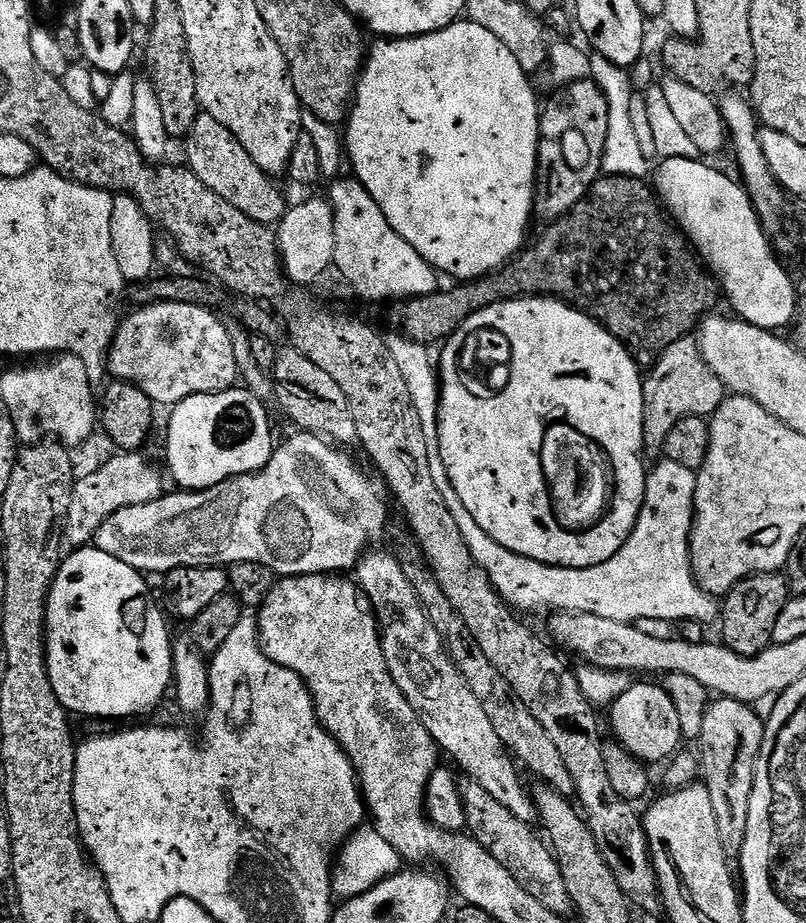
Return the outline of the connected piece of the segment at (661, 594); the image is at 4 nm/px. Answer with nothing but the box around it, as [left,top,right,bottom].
[387,334,718,626]

